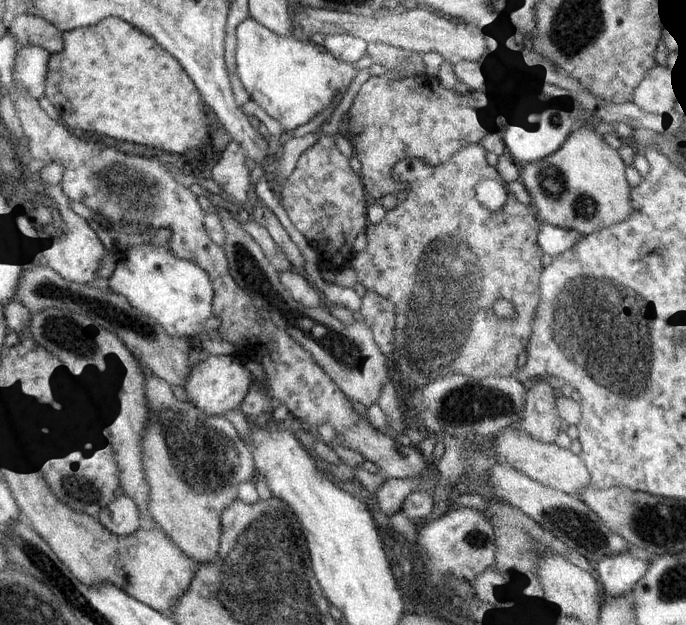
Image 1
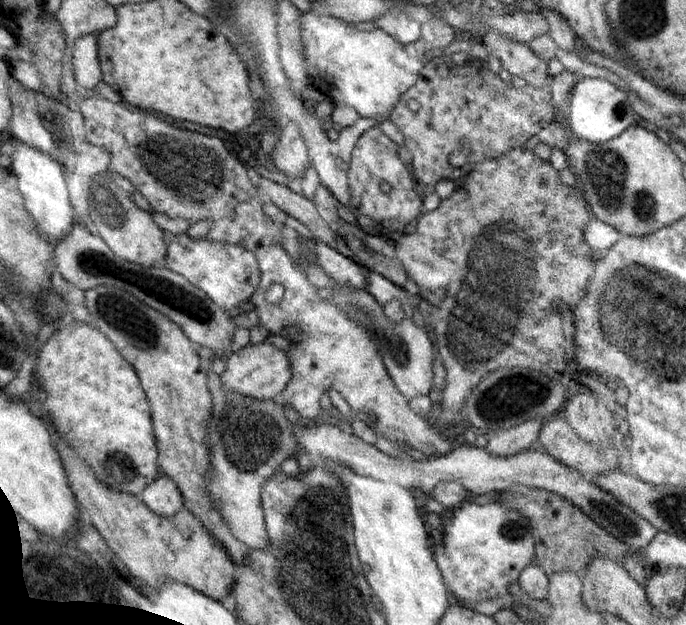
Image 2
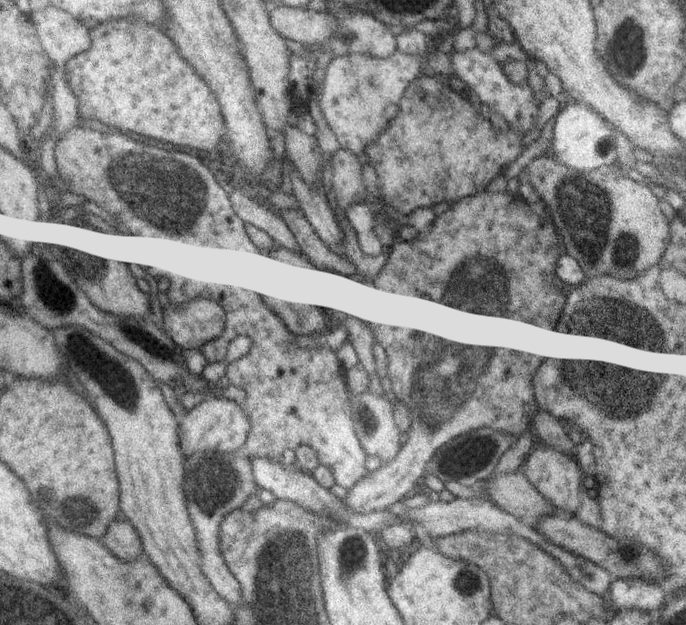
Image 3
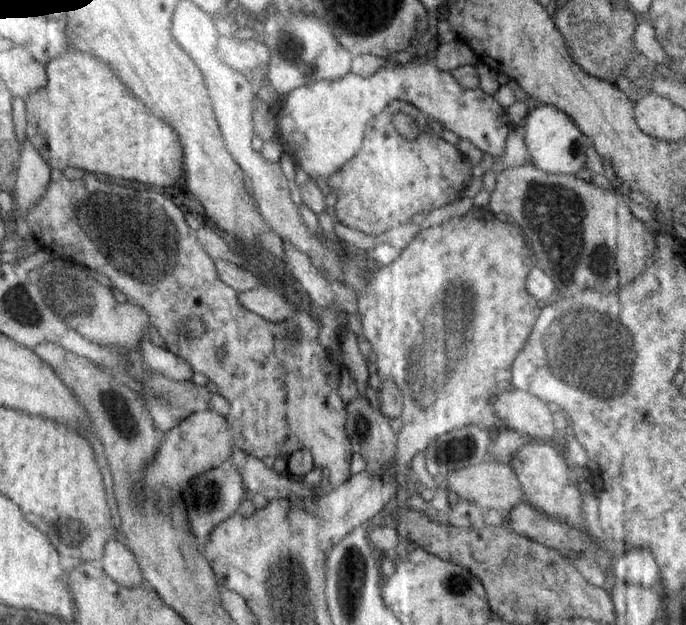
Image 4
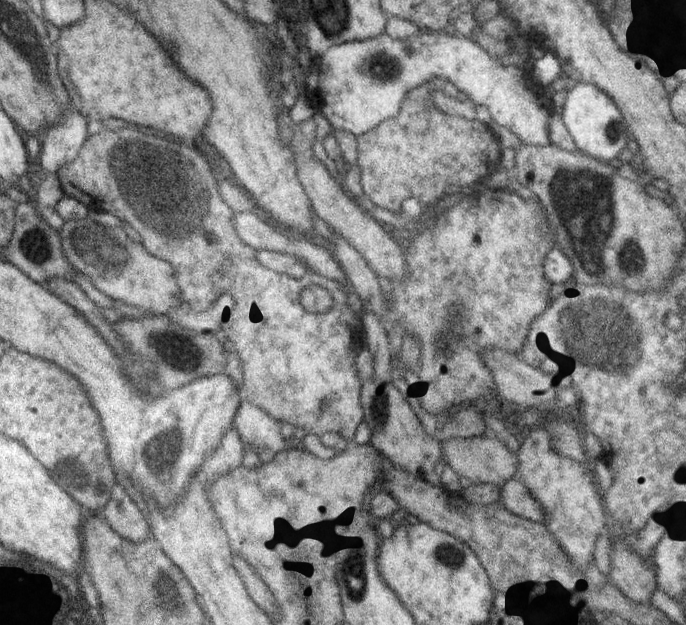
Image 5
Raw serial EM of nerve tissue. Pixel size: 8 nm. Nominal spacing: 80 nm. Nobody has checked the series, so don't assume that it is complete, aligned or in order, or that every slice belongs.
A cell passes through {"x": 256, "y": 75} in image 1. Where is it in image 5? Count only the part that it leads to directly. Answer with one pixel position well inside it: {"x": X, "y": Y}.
{"x": 355, "y": 85}

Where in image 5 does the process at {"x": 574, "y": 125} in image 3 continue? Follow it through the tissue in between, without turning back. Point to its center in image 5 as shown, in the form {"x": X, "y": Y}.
{"x": 594, "y": 121}

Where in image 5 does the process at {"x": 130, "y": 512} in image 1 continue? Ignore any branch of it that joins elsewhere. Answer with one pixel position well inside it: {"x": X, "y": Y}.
{"x": 123, "y": 514}

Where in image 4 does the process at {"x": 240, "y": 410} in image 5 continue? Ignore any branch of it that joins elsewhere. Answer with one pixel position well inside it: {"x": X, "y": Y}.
{"x": 258, "y": 479}

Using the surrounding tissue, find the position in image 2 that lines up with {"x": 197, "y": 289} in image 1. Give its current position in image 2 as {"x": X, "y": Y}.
{"x": 247, "y": 270}

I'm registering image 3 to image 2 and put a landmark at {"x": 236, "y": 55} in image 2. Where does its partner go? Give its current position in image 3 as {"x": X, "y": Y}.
{"x": 212, "y": 78}

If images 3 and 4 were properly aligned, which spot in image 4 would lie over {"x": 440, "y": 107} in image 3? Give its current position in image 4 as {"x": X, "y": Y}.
{"x": 402, "y": 129}

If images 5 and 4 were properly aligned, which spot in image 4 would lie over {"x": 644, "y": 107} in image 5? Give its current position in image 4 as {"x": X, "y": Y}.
{"x": 612, "y": 123}

